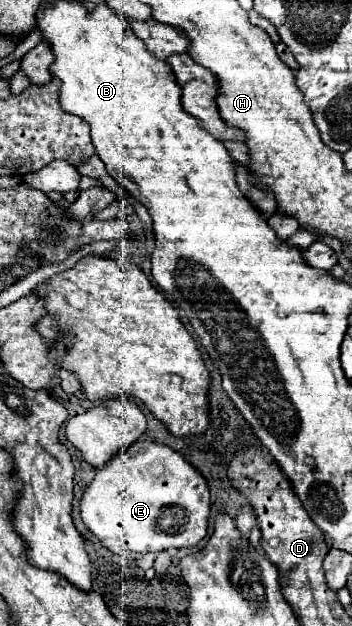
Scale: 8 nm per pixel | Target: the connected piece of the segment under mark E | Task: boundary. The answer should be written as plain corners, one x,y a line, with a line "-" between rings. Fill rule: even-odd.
139,440
127,450
115,454
105,466
97,468
95,478
85,488
81,498
81,518
95,538
115,554
123,552
161,552
169,548
195,546
207,534
211,512
209,488
205,478
173,448

